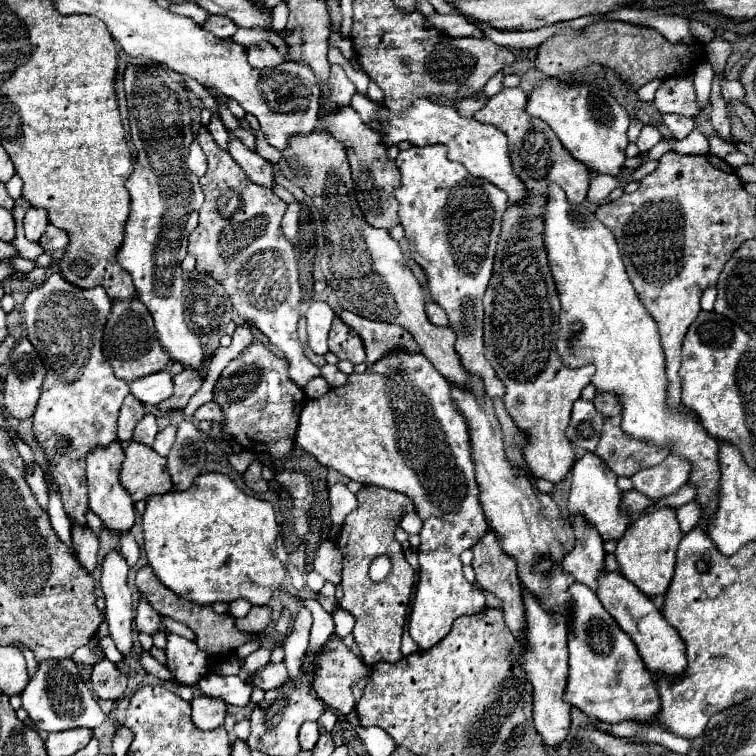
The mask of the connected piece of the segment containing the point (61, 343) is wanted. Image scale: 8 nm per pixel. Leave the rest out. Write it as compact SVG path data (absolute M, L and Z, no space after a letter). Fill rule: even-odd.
M58 272L30 290L22 306L26 336L46 366L46 382L34 412L34 438L48 456L52 470L50 480L62 494L66 514L80 524L86 524L84 512L88 510L84 474L86 452L96 448L96 444L116 440L118 410L122 400L130 394L128 382L114 376L102 352L102 334L110 310L112 300L102 288L82 290L64 280ZM56 440L68 440L72 448L60 456L54 452Z

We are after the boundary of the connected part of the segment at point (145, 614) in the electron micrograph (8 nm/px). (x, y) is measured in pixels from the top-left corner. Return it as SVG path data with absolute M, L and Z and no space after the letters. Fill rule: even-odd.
M146 596L140 598L138 608L136 608L136 628L138 632L146 632L146 634L154 634L156 630L164 630L160 624L160 614L156 614L156 610L152 608L152 604L148 604Z

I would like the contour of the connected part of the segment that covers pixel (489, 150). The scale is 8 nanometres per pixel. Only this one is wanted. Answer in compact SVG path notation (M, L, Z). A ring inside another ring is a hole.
M418 98L412 112L406 112L404 116L388 114L388 124L384 128L382 142L390 146L402 140L408 140L414 146L428 146L428 144L448 146L450 160L462 164L472 176L486 178L488 182L504 190L508 194L508 204L524 204L530 198L530 190L514 174L510 156L508 156L508 138L504 136L504 132L490 124L482 124L474 118L464 118L452 106L440 106L440 104L434 104L432 100Z

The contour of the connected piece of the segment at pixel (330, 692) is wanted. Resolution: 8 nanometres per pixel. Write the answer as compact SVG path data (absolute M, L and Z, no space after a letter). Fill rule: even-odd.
M332 634L328 642L322 646L322 650L316 656L316 678L314 678L314 690L318 696L332 708L336 708L342 714L350 714L354 710L354 698L352 698L352 686L360 680L368 680L372 676L372 668L364 664L346 644L342 638Z

